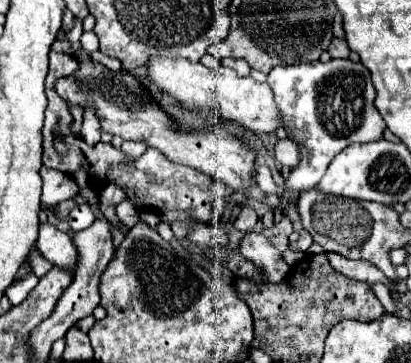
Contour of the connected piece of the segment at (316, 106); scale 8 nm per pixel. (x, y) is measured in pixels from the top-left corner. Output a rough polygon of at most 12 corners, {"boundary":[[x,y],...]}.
{"boundary":[[361,62],[279,66],[267,82],[315,188],[335,154],[383,138]]}

